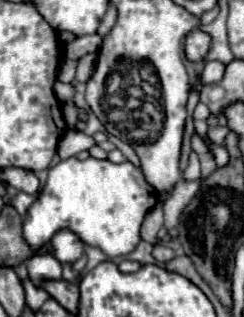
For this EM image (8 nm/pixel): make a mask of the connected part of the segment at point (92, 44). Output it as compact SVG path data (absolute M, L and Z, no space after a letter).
M94 33L94 35L78 37L78 39L74 39L74 41L66 47L66 57L78 61L78 59L84 57L86 53L98 53L100 45L102 45L102 37L96 35L96 33Z

